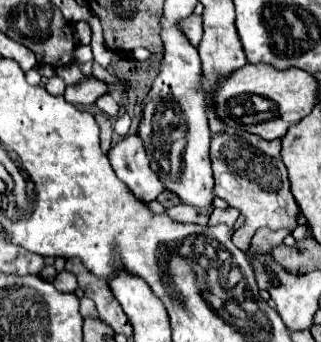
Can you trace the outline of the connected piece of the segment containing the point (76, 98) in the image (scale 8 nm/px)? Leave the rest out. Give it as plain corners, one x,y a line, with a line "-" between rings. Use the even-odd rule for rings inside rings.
88,76
84,80
80,80
76,86
68,86
66,92
64,92
64,98
68,102
74,102
76,106
78,104
94,104
94,100
102,94
108,92
108,84
94,78
94,76

